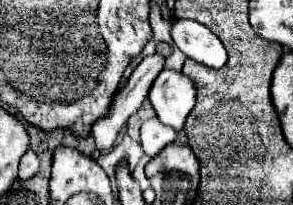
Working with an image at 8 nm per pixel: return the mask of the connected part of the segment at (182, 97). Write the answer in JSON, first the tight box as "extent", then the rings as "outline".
{"extent":[149,69,195,131],"outline":[[[163,69],[151,85],[149,101],[163,125],[181,131],[189,111],[195,107],[195,85],[191,77]]]}

